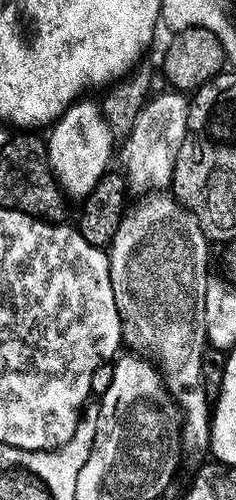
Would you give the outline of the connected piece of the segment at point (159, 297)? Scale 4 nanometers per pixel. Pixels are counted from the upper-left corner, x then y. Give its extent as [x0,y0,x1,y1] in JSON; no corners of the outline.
[110,194,212,451]

